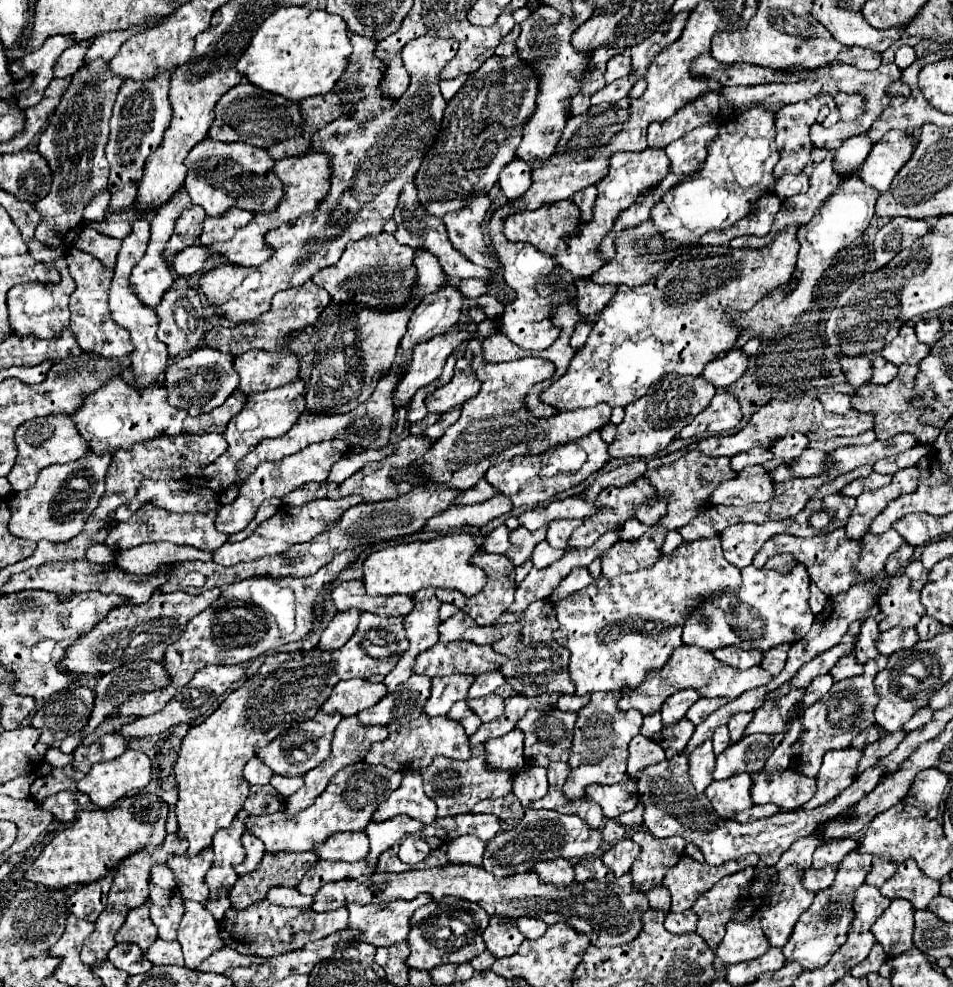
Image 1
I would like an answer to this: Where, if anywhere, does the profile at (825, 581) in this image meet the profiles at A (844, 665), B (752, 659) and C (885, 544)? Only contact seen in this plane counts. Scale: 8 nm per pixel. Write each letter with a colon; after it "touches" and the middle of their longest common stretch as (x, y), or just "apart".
A: apart
B: apart
C: touches (859, 560)

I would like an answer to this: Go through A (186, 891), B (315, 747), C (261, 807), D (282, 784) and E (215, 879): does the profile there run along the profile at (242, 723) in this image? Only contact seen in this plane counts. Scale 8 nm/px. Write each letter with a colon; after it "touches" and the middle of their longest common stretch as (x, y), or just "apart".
A: touches (198, 854)
B: touches (286, 730)
C: touches (246, 797)
D: apart
E: touches (221, 828)

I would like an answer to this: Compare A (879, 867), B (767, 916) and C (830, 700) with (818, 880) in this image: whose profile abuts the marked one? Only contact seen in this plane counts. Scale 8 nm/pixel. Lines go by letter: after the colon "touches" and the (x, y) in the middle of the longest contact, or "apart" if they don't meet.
A: apart
B: touches (802, 883)
C: apart

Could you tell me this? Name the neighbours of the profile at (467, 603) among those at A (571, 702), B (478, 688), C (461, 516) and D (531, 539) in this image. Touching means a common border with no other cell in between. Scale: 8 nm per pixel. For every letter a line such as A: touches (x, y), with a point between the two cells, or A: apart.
A: apart
B: apart
C: apart
D: touches (510, 560)

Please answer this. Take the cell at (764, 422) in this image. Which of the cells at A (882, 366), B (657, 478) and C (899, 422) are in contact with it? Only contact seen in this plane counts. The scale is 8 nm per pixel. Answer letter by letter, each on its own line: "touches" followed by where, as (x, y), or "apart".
A: apart
B: touches (710, 456)
C: touches (867, 413)

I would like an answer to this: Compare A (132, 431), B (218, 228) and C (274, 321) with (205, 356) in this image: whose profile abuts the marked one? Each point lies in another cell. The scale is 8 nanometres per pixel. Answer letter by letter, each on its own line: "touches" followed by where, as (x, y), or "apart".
A: touches (171, 404)
B: apart
C: touches (217, 349)

